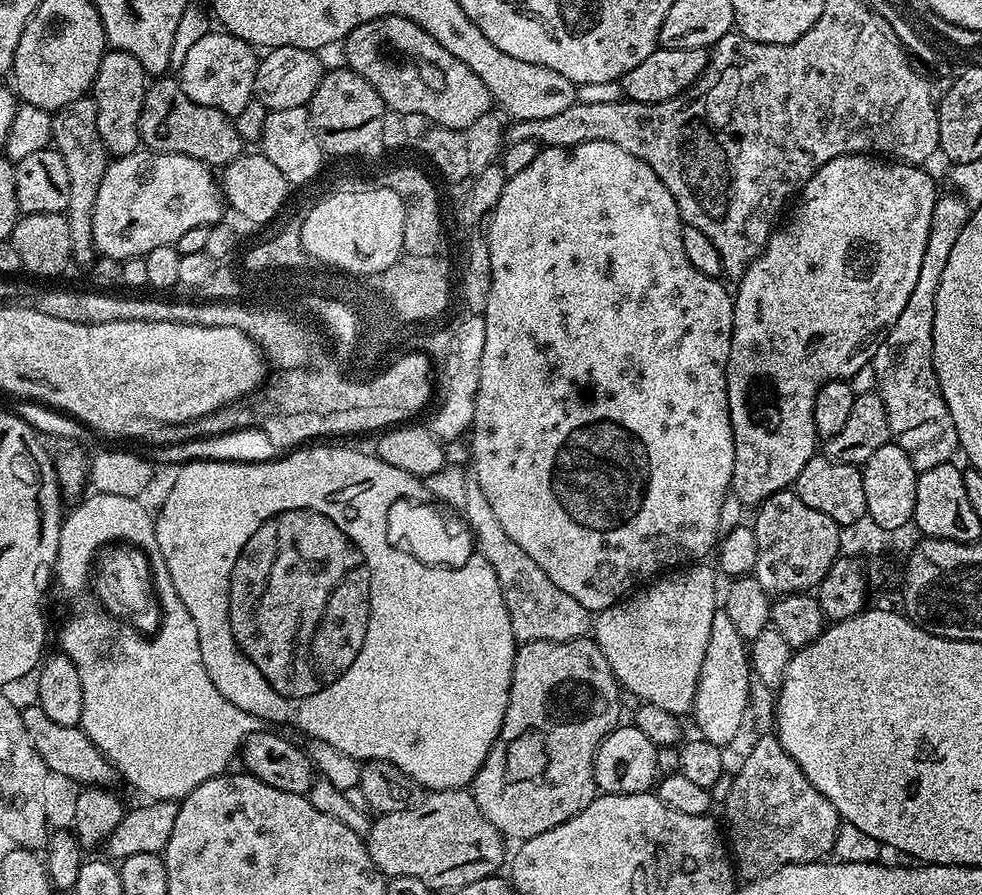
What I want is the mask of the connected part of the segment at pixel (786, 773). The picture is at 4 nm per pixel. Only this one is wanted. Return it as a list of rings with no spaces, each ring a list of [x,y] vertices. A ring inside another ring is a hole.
[[[774,734],[760,736],[756,745],[748,752],[748,757],[740,764],[740,773],[733,775],[733,789],[730,798],[722,806],[723,823],[726,825],[726,840],[730,845],[730,856],[735,867],[744,878],[767,876],[787,864],[814,864],[823,861],[831,853],[834,838],[842,823],[838,810],[802,774],[798,762],[786,754],[780,739]]]

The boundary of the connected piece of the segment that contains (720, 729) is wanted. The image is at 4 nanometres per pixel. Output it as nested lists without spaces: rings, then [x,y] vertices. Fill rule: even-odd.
[[[723,610],[714,614],[714,622],[710,622],[710,638],[706,642],[706,658],[702,658],[702,670],[696,683],[696,693],[692,699],[691,719],[696,719],[696,728],[701,737],[721,746],[728,743],[740,732],[744,724],[744,715],[748,712],[748,695],[752,692],[754,677],[752,674],[752,662],[750,659],[750,648],[738,634],[737,628],[730,623],[730,618]]]

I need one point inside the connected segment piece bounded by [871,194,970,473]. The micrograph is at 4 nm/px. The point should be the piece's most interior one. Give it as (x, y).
(920, 422)

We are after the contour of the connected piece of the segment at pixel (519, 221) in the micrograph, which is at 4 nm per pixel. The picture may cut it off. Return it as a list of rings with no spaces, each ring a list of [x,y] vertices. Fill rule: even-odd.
[[[586,142],[575,144],[573,148],[546,148],[541,147],[538,158],[522,170],[522,174],[508,177],[506,186],[502,190],[502,198],[498,198],[498,206],[486,224],[488,249],[490,250],[490,270],[492,271],[492,285],[490,286],[490,302],[486,302],[486,310],[482,313],[486,322],[486,346],[482,346],[482,374],[478,382],[478,398],[474,406],[474,422],[470,437],[472,436],[472,468],[475,483],[482,486],[482,494],[490,501],[494,510],[494,518],[498,518],[502,530],[510,534],[510,538],[542,570],[546,570],[546,578],[554,582],[554,586],[566,590],[570,598],[574,598],[590,613],[601,612],[611,604],[619,604],[633,591],[632,588],[639,580],[651,581],[669,570],[679,569],[681,566],[691,565],[705,559],[708,551],[711,553],[717,547],[718,537],[721,535],[718,526],[718,514],[722,514],[722,502],[730,494],[732,475],[734,474],[734,434],[732,433],[732,419],[728,405],[728,359],[730,358],[730,342],[732,341],[732,327],[734,326],[734,310],[732,309],[733,297],[719,283],[715,276],[707,276],[694,266],[690,266],[690,258],[686,258],[686,250],[682,246],[682,234],[685,225],[680,218],[680,211],[662,178],[650,170],[646,162],[634,158],[634,154],[626,154],[622,146],[614,146],[614,142]]]

